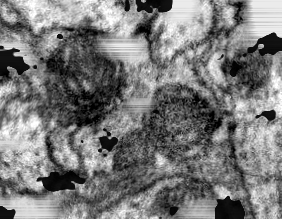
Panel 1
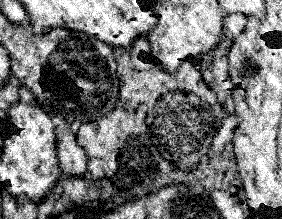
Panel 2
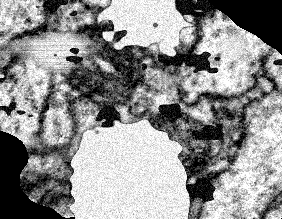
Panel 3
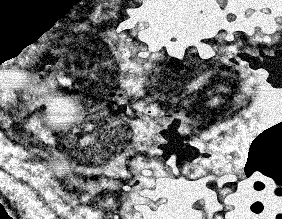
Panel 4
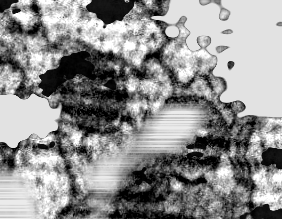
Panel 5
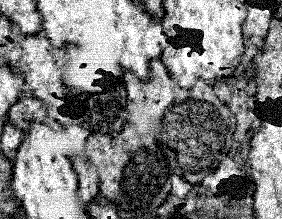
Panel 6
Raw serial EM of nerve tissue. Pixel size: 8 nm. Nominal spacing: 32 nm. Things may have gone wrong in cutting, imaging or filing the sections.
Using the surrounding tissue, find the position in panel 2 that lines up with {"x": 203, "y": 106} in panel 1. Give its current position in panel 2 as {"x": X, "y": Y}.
{"x": 205, "y": 107}

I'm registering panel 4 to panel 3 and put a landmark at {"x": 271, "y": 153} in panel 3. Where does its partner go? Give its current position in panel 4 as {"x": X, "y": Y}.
{"x": 60, "y": 218}

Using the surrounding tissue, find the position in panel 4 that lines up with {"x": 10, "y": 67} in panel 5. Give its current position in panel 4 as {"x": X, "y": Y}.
{"x": 262, "y": 43}

